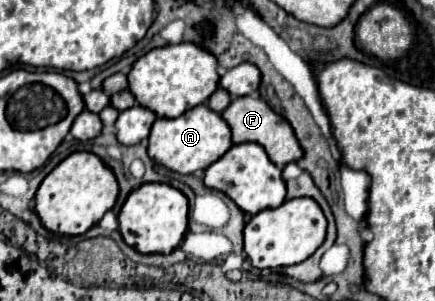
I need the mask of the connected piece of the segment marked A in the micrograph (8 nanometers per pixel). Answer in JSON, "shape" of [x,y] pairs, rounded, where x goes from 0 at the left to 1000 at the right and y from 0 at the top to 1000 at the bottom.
{"shape":[[[474,346],[446,352],[441,365],[395,399],[363,392],[340,452],[340,518],[409,578],[441,578],[451,565],[478,558],[529,485],[533,485],[533,465],[529,465],[524,412],[510,399],[506,379],[478,365]]]}

